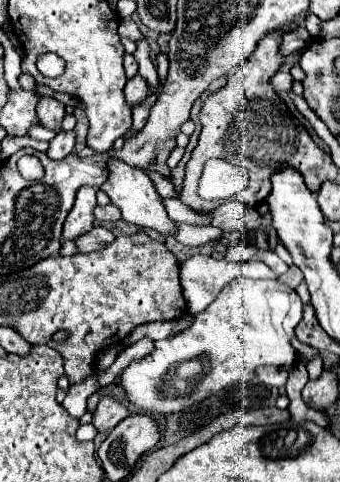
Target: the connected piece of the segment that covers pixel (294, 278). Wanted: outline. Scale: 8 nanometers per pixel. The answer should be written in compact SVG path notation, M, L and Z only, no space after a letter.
M291 265L289 271L279 277L279 281L288 284L290 287L296 287L303 281L303 273L301 273L301 269L297 265Z

